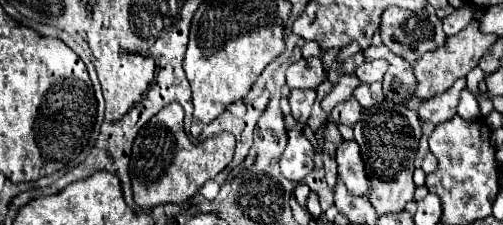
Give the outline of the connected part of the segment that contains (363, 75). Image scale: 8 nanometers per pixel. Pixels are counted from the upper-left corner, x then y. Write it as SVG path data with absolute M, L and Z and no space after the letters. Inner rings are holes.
M372 60L372 62L366 62L362 66L356 68L356 76L360 78L360 82L364 84L372 84L372 82L380 82L384 78L388 70L388 62L386 60Z

